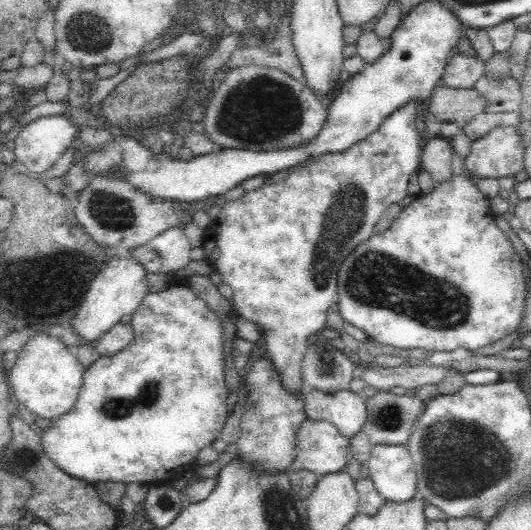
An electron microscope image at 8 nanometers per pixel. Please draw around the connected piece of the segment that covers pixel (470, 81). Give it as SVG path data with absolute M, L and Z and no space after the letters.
M456 48L447 60L446 70L442 81L448 88L470 89L473 88L484 75L485 61L478 57L456 55Z

